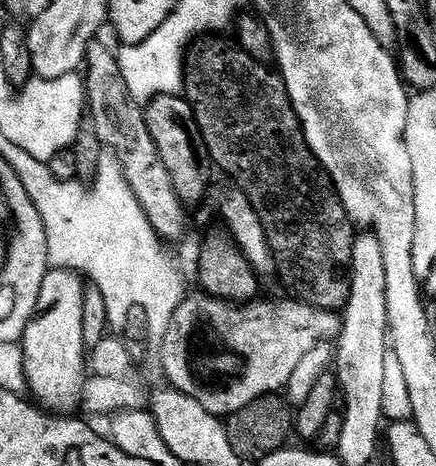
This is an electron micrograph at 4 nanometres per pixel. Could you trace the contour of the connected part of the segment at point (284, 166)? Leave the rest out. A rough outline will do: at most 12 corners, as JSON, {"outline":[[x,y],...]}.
{"outline":[[232,39],[183,95],[285,280],[347,306],[355,225],[285,79]]}

